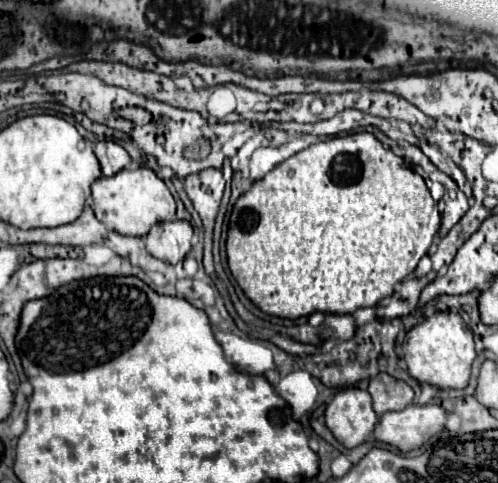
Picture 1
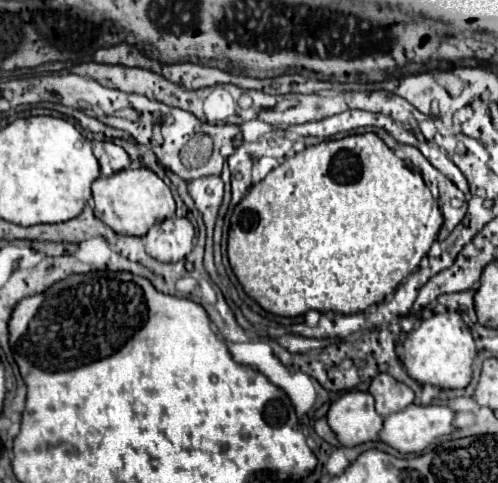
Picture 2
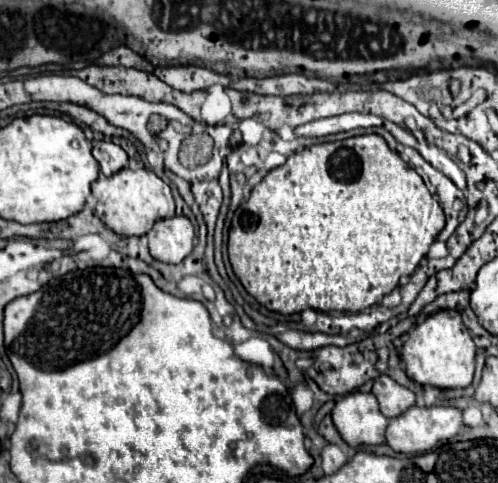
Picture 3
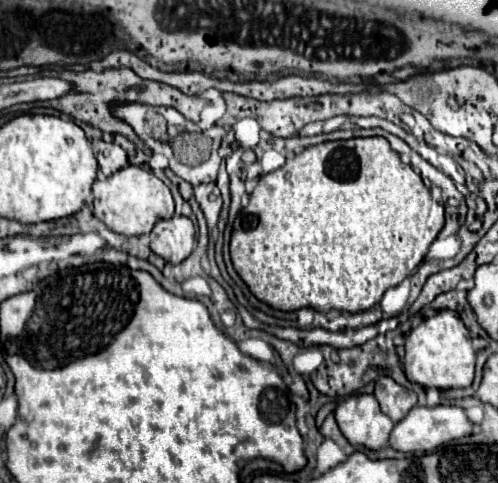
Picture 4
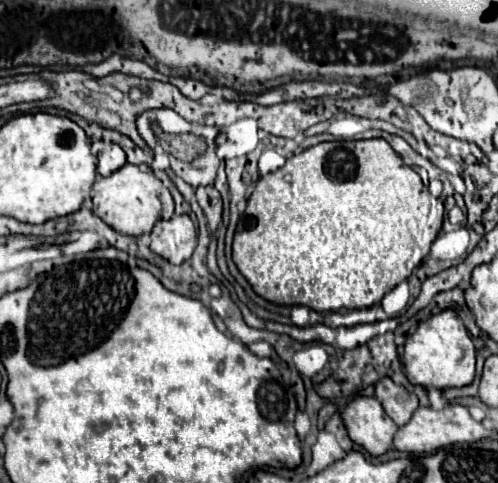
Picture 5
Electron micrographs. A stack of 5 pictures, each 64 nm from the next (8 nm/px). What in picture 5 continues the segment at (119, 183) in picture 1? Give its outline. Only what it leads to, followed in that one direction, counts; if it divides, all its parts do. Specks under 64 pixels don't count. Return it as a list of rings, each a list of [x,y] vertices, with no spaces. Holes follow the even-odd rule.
[[[124,164],[112,176],[98,176],[92,186],[94,212],[100,216],[112,230],[126,236],[142,236],[152,232],[158,220],[168,220],[174,214],[174,200],[170,190],[152,174],[152,170]]]

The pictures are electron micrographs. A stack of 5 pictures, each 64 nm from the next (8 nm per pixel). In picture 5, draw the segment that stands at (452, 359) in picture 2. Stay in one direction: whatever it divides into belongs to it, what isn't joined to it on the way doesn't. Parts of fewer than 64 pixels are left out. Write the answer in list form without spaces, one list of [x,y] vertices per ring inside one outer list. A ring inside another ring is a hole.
[[[442,310],[422,322],[416,332],[408,336],[404,346],[404,370],[412,384],[420,384],[424,388],[434,386],[444,390],[454,386],[468,386],[474,380],[474,356],[476,348],[460,316],[454,310]]]

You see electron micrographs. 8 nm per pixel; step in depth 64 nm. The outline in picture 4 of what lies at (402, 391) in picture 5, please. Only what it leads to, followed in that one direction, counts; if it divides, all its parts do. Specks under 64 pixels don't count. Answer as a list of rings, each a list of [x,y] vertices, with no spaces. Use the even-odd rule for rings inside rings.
[[[380,376],[376,380],[374,396],[380,402],[382,412],[392,422],[400,422],[418,404],[416,394],[412,390],[406,390],[404,386],[396,384],[390,376]]]

